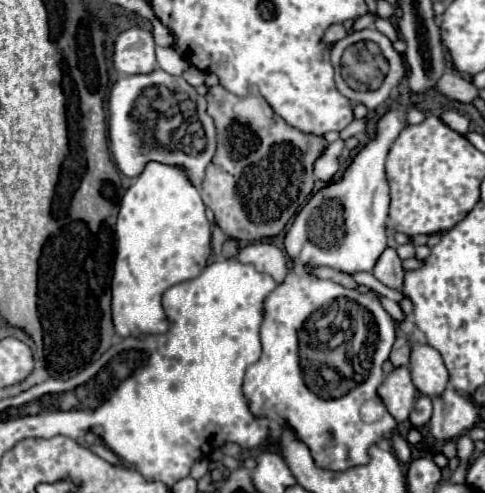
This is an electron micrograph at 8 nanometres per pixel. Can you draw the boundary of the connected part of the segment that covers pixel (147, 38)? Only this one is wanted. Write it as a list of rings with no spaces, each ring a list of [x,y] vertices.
[[[130,28],[116,36],[112,66],[122,74],[148,74],[156,68],[152,30]]]

